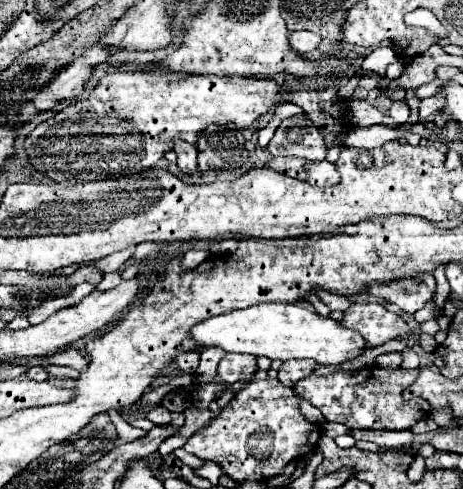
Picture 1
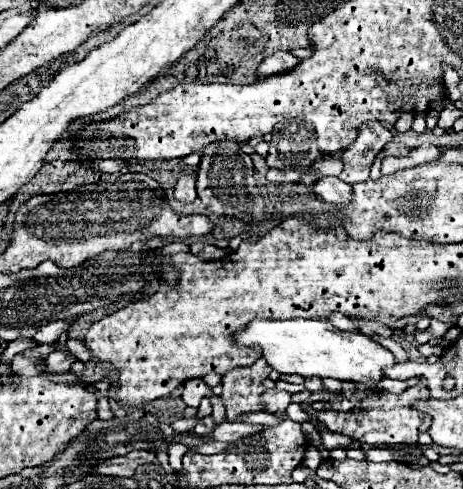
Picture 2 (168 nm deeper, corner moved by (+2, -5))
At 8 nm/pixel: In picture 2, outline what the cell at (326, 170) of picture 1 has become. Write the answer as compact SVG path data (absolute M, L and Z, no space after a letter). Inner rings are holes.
M321 178L313 184L313 190L331 204L349 204L353 196L351 186L339 178Z

